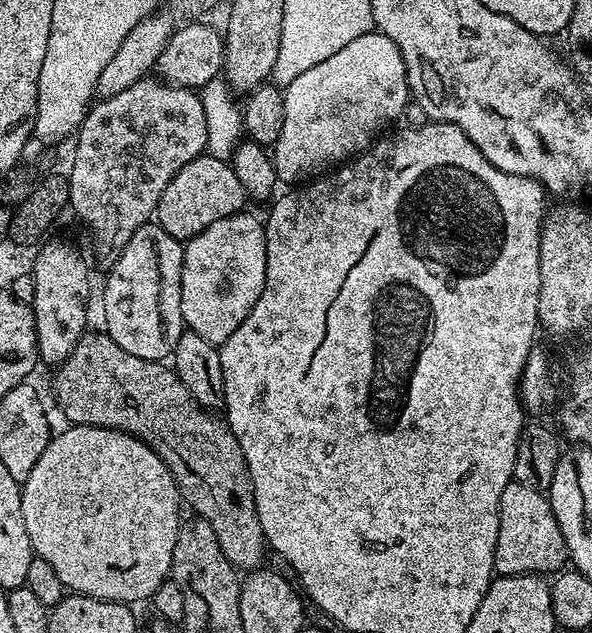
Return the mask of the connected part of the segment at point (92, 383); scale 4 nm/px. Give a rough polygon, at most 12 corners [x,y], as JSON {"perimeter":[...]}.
{"perimeter":[[82,336],[66,422],[138,437],[238,571],[264,562],[243,447],[168,364]]}

